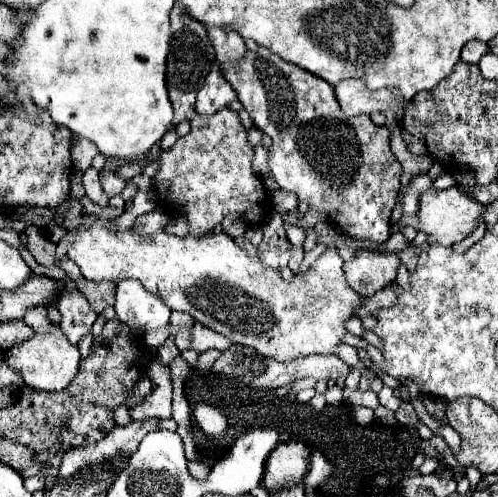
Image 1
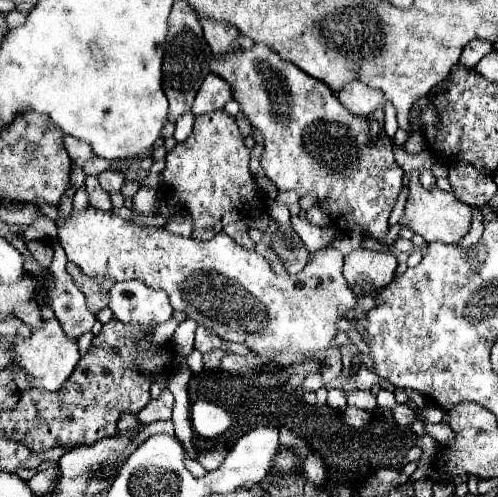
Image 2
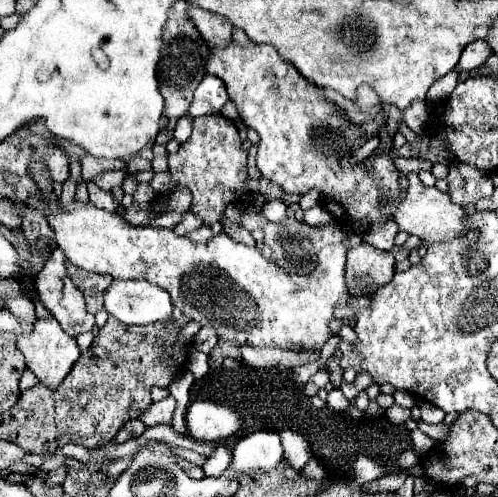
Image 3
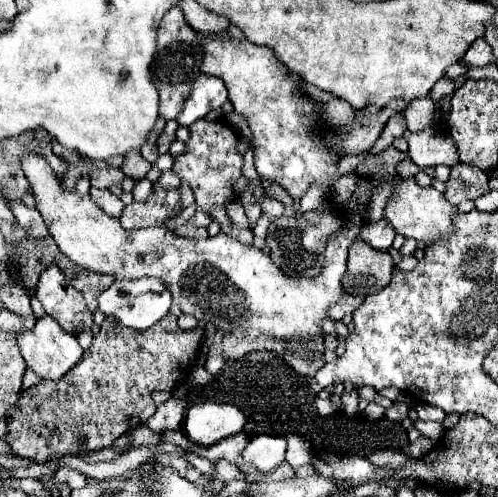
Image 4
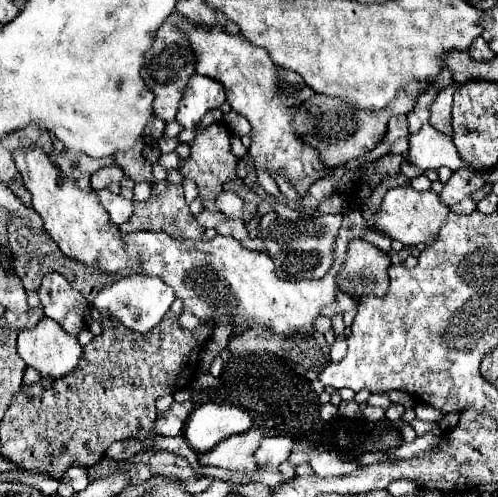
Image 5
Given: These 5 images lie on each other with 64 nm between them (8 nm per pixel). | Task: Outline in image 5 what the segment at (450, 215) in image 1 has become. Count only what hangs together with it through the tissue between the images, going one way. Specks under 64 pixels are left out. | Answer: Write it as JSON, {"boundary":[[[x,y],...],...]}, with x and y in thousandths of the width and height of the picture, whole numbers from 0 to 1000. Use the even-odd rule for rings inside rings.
{"boundary":[[[827,374],[811,378],[787,378],[775,386],[767,402],[763,427],[755,427],[743,443],[735,443],[731,463],[755,463],[775,471],[783,483],[807,487],[815,499],[831,499],[839,491],[859,491],[880,475],[884,455],[892,451],[904,419],[896,410],[884,410],[884,398],[876,386],[835,386]]]}

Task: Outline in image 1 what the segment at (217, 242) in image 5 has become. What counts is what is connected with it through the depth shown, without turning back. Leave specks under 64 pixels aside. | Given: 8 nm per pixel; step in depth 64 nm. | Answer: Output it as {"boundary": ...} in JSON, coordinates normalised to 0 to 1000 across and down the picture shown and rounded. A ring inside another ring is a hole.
{"boundary":[[[169,431],[165,435],[165,447],[153,455],[153,459],[141,459],[137,471],[145,475],[141,483],[141,495],[137,495],[137,519],[145,527],[153,527],[165,543],[165,551],[177,559],[177,563],[225,563],[225,567],[241,567],[241,563],[253,563],[253,559],[273,559],[289,571],[293,584],[301,588],[317,588],[325,596],[325,604],[345,620],[345,624],[361,624],[361,628],[378,628],[390,636],[394,648],[442,668],[446,676],[454,676],[458,684],[466,684],[470,692],[486,692],[486,696],[498,696],[498,700],[514,700],[514,708],[522,708],[526,716],[546,720],[554,728],[576,730],[586,724],[608,720],[627,714],[673,714],[667,708],[671,696],[683,692],[683,680],[691,676],[691,644],[703,640],[703,632],[711,628],[723,614],[727,600],[717,588],[711,588],[695,559],[691,559],[691,547],[687,547],[687,519],[675,511],[675,507],[651,507],[614,547],[602,547],[602,551],[590,551],[582,559],[566,559],[558,543],[546,543],[538,535],[530,535],[522,527],[522,519],[502,519],[494,511],[494,503],[486,503],[482,495],[470,491],[470,483],[454,471],[454,467],[442,467],[442,471],[418,471],[418,475],[402,475],[402,479],[386,479],[386,475],[373,475],[373,479],[361,479],[361,475],[349,475],[349,471],[333,471],[333,467],[317,467],[313,479],[309,475],[285,475],[281,467],[273,463],[241,463],[233,455],[233,447],[225,439],[209,439],[209,435],[193,435],[193,431]]]}

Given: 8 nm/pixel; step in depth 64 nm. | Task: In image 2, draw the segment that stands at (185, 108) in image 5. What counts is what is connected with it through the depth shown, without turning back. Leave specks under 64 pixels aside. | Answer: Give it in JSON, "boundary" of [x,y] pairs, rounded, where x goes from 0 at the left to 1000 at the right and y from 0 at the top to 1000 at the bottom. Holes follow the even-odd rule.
{"boundary":[[[422,149],[422,153],[414,153],[414,161],[406,165],[406,173],[394,189],[386,225],[394,233],[402,233],[402,229],[430,225],[430,221],[446,221],[462,197],[466,197],[466,185],[462,185],[458,165],[434,149]]]}

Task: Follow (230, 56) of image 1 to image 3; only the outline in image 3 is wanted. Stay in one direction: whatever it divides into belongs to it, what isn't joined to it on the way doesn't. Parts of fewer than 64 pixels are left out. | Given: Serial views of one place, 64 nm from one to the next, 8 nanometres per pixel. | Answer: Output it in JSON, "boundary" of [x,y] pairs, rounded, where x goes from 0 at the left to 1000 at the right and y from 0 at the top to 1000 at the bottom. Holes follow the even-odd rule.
{"boundary":[[[378,4],[378,32],[422,93],[454,93],[458,85],[466,85],[470,52],[462,48],[462,40],[438,28],[426,28],[418,20],[406,20],[390,4]]]}

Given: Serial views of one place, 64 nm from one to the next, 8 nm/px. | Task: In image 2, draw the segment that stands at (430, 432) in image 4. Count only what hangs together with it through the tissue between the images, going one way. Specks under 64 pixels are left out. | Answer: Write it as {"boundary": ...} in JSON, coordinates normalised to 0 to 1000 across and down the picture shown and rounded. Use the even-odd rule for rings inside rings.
{"boundary":[[[884,849],[884,853],[851,853],[851,865],[855,865],[855,873],[863,873],[880,893],[900,893],[904,885],[908,885],[908,861],[900,857],[900,853],[892,853],[892,849]]]}

